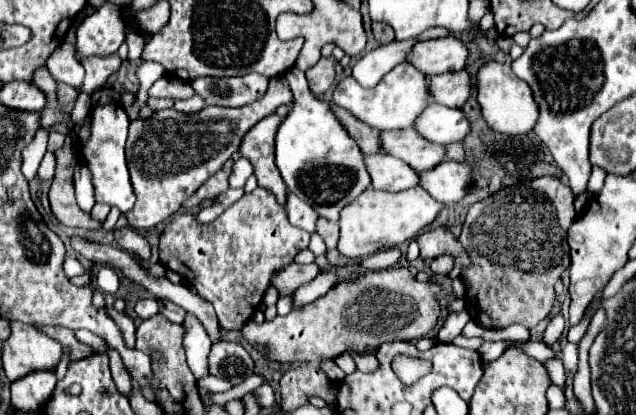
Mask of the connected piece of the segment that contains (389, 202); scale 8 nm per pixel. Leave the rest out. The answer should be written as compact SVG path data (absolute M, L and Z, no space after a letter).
M413 187L397 193L379 191L379 189L365 189L357 201L349 203L341 209L341 237L339 237L339 251L345 257L367 257L383 249L397 247L405 241L411 241L431 225L437 215L443 211L443 205L435 201L423 187Z

